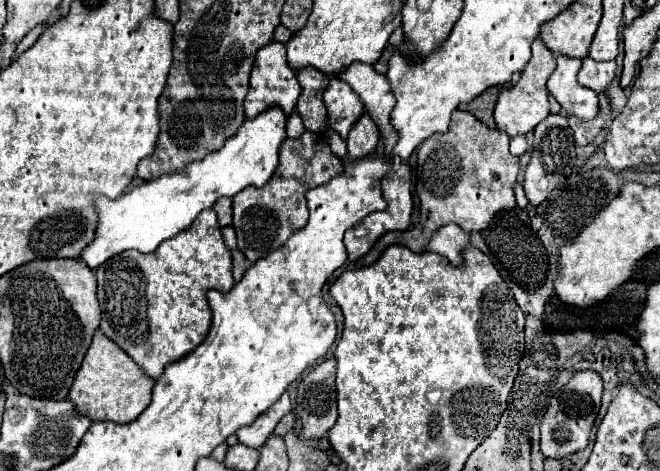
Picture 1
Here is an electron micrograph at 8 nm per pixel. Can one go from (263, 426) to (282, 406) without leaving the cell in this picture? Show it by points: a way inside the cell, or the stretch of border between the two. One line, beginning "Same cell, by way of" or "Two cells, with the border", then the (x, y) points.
Same cell, by way of (268, 423)

